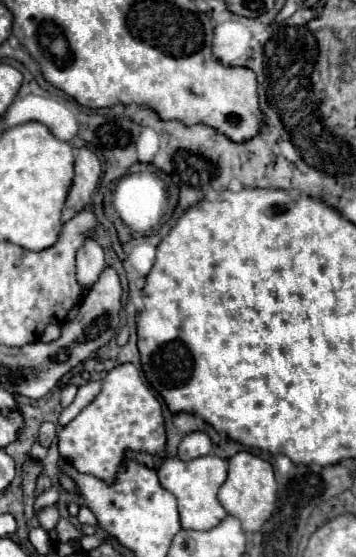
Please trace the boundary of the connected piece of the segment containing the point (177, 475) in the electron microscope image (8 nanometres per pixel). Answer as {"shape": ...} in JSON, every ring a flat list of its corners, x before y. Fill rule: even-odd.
{"shape":[[204,455,204,457,192,459,190,463,184,463,178,457,164,461,164,465,158,469,158,479,160,479,160,485,178,499,182,529,208,531,226,517,224,507,216,499,220,485,226,481,226,471,228,471,226,461,216,455]]}

